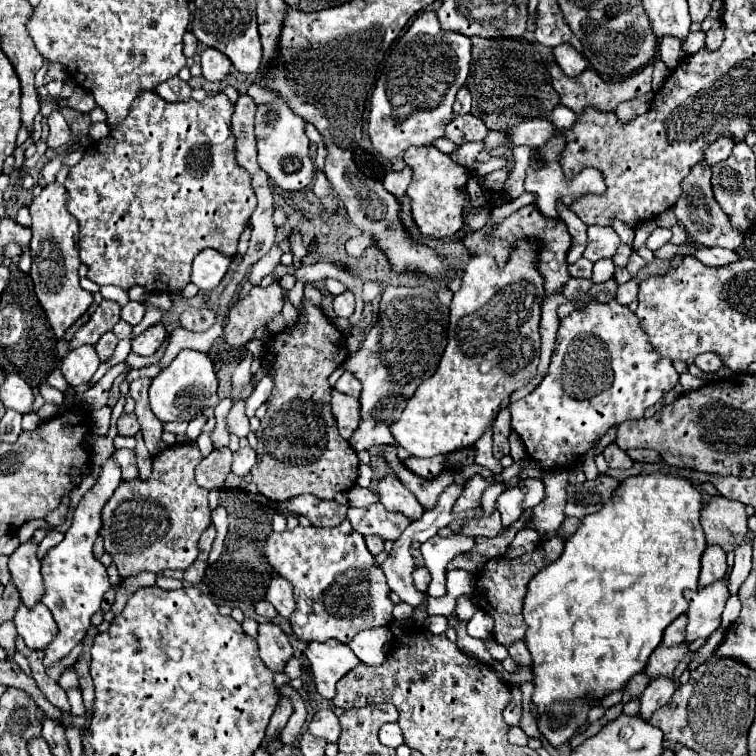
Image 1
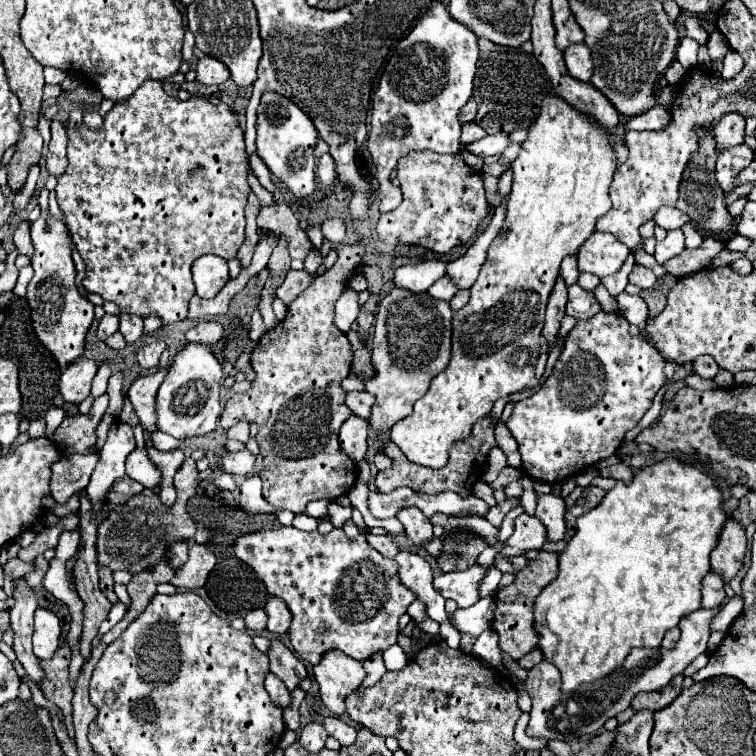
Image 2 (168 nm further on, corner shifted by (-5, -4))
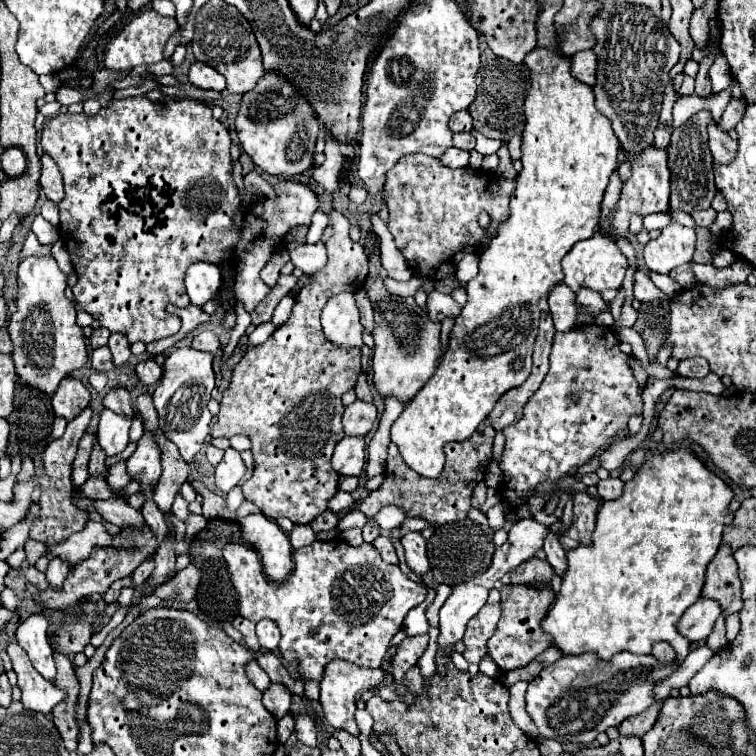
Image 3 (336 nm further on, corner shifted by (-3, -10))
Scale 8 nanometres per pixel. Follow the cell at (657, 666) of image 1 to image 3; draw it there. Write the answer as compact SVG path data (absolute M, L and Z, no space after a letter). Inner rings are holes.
M655 703L655 705L651 705L647 711L635 715L635 717L631 717L631 719L625 719L625 721L619 725L619 735L643 737L643 735L653 727L659 709L661 709L661 703Z

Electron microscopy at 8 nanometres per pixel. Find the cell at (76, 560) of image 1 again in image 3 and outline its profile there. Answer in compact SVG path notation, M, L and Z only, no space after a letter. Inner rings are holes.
M103 409L101 419L99 419L99 429L97 429L97 439L105 455L109 457L117 455L127 447L129 427L131 427L131 417L117 415L109 409Z

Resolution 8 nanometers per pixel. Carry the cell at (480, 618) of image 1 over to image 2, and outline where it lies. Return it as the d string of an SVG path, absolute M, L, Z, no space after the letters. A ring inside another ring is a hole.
M487 629L483 631L475 645L473 645L473 653L489 667L499 667L501 665L501 651L499 651L499 645L497 645L497 633L493 633L493 629Z

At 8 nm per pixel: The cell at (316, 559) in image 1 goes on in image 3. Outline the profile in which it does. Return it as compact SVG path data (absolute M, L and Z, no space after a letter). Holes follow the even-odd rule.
M333 539L295 549L295 569L283 583L267 581L257 551L245 543L225 545L223 559L237 591L239 615L255 623L271 619L281 631L281 657L295 663L305 681L321 681L325 665L333 659L381 667L389 641L403 627L405 615L427 595L427 589L411 581L399 565L385 563L371 543L353 547L343 539Z

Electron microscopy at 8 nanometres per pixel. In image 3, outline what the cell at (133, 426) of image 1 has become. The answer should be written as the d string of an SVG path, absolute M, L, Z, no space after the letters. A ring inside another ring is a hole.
M117 387L113 391L109 391L105 397L103 397L103 405L107 409L111 409L113 413L121 413L125 417L133 417L133 407L131 407L131 397L127 393L127 389L123 387Z

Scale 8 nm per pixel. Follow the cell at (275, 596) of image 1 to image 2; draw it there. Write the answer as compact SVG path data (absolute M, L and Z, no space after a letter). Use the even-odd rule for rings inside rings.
M271 597L271 601L265 605L265 611L267 611L267 615L269 615L267 629L269 629L273 635L283 635L283 633L289 631L291 615L289 615L289 609L287 609L285 601L281 601L279 597Z

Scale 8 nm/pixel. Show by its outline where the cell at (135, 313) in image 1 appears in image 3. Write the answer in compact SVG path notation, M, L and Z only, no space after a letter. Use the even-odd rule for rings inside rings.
M113 333L109 337L109 343L107 347L111 349L111 357L113 357L113 365L121 365L129 359L131 351L129 351L129 343L127 343L127 337L123 337L121 333Z

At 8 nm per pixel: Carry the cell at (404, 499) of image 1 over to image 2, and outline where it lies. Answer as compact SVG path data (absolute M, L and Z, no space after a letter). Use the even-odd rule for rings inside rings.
M409 507L409 509L399 509L397 519L401 521L401 525L405 527L405 535L417 545L421 547L421 543L429 541L433 537L433 525L429 523L429 519L423 515L421 509L417 507Z

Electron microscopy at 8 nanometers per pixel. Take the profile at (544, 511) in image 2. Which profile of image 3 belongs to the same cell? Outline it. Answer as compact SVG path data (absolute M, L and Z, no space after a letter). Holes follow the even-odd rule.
M547 533L545 537L545 545L543 551L547 555L547 561L551 563L553 571L561 577L567 571L567 557L565 557L565 549L559 543L559 537L555 533Z

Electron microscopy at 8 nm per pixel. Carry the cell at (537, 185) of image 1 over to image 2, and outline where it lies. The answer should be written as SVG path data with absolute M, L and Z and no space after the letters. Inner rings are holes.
M551 95L545 99L545 103L541 105L541 115L537 117L537 121L531 125L529 129L529 137L523 141L521 145L521 151L517 155L517 159L511 163L511 171L513 171L513 189L509 193L509 203L507 203L507 219L505 219L505 225L509 229L507 237L503 241L495 239L489 247L489 253L487 253L487 261L483 263L481 267L481 273L479 273L479 279L473 283L471 287L471 299L465 307L461 307L459 311L455 311L453 315L453 351L451 351L451 361L449 365L445 367L445 371L441 371L433 381L431 381L431 387L429 391L415 403L413 407L413 413L401 421L397 421L393 427L391 427L391 441L407 455L409 461L417 463L417 465L425 465L425 467L433 467L433 469L441 469L445 463L447 463L447 455L449 455L449 449L457 443L457 441L465 441L475 425L475 421L483 419L489 415L493 403L499 399L499 397L507 397L511 393L517 393L517 391L523 391L533 379L535 379L535 365L537 365L537 357L539 357L539 335L541 335L541 329L543 329L543 315L545 315L545 305L547 305L547 297L555 285L555 279L559 275L559 267L561 267L561 261L565 255L569 253L575 253L581 243L585 243L591 233L595 231L595 223L601 215L605 215L609 211L609 185L613 181L613 173L617 169L617 157L611 149L611 143L609 143L609 137L603 135L603 131L599 129L599 125L589 119L587 115L581 115L577 109L569 109L569 105L559 99L557 95Z

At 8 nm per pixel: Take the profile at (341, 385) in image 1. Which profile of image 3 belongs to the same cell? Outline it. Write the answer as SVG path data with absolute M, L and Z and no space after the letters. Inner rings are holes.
M357 399L355 403L345 407L345 413L343 413L345 435L349 435L349 437L365 437L373 429L375 419L377 419L375 405Z

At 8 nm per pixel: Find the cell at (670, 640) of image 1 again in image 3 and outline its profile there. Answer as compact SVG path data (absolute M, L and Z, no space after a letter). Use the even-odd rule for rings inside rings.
M655 643L655 647L651 649L651 655L657 657L663 665L673 663L673 659L675 659L675 651L673 651L673 647L669 643Z

